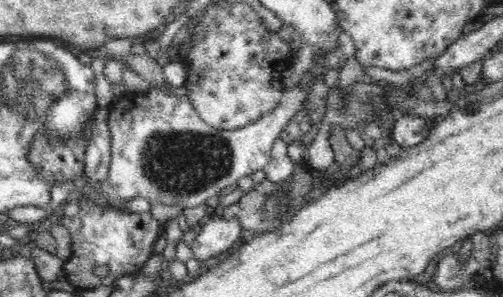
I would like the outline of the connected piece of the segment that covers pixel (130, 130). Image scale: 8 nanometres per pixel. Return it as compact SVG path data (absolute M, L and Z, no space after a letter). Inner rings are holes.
M317 61L316 63L312 63L310 68L308 68L308 72L304 74L304 78L300 80L300 84L298 86L284 91L283 96L281 98L280 104L276 106L275 110L272 110L269 114L266 114L263 118L260 118L257 122L251 123L249 126L244 126L242 129L237 130L217 130L212 126L209 126L204 122L198 112L195 111L194 105L192 101L188 99L187 96L176 96L165 94L163 91L155 89L150 86L150 88L141 94L130 93L125 99L120 100L120 102L112 102L109 105L109 115L107 118L107 122L109 125L109 132L112 138L112 144L110 144L110 165L108 166L108 176L105 180L98 181L94 183L86 177L86 173L84 173L84 165L85 165L85 149L88 145L87 138L72 138L68 137L66 140L55 139L51 137L51 134L36 134L36 138L34 138L34 142L30 144L29 151L27 152L27 157L29 158L29 162L33 166L34 170L41 170L41 176L45 178L45 180L49 180L51 184L62 184L64 180L73 180L73 189L78 190L78 192L82 192L83 197L92 201L101 201L101 203L105 203L107 205L116 204L120 202L120 204L126 205L128 200L134 200L134 198L146 198L150 203L151 202L162 202L162 204L170 204L170 206L179 206L180 208L194 208L194 206L200 206L204 204L206 200L210 200L212 196L216 196L218 194L224 193L234 187L238 178L242 178L242 176L249 176L256 170L263 170L266 166L266 163L271 159L270 158L270 150L272 150L272 144L276 142L276 138L280 136L280 133L285 130L286 126L288 126L288 122L294 118L294 114L298 112L298 110L302 110L301 106L305 103L307 94L311 91L309 88L311 84L322 75L329 70L325 64Z

